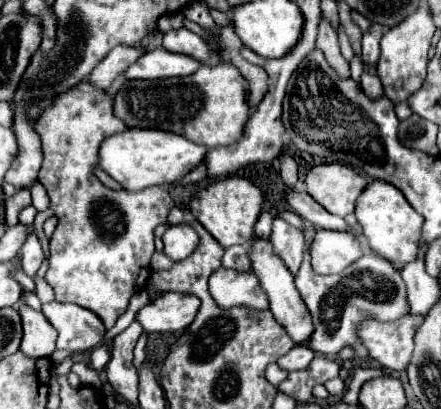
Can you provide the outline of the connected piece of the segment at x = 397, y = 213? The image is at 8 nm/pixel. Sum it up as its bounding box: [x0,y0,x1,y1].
[355,180,423,268]

